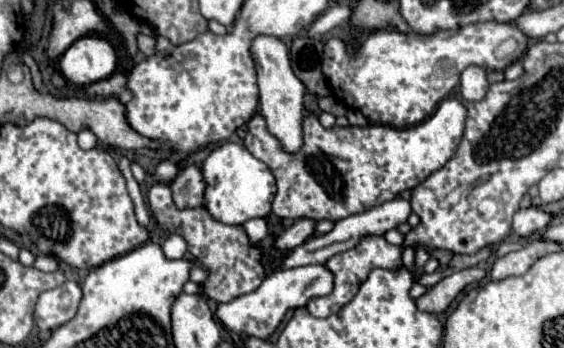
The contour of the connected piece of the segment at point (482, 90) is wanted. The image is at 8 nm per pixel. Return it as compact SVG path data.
M471 65L461 73L459 89L461 89L461 97L465 101L481 101L487 93L487 87L489 87L489 83L487 83L483 67Z

